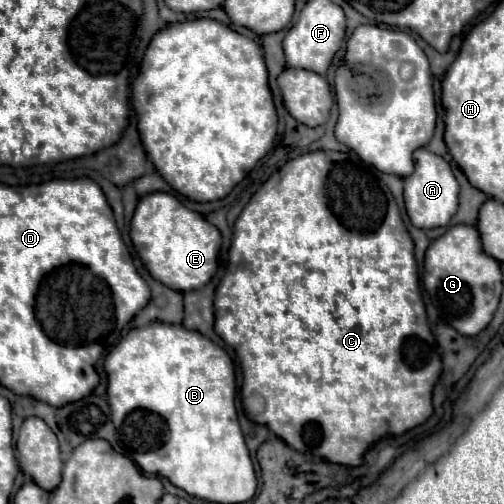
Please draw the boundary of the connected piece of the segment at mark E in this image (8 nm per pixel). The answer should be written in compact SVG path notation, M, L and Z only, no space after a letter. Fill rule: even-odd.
M150 193L140 199L132 223L132 243L150 275L176 291L202 289L218 269L222 235L200 213L184 207L170 193Z

